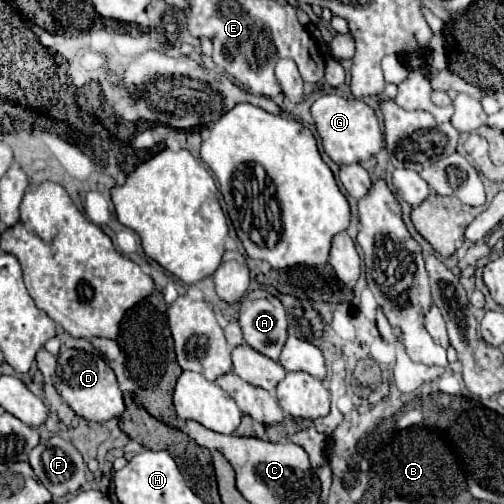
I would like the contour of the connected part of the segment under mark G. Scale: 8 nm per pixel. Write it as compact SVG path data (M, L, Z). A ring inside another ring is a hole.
M325 94L313 102L311 116L315 120L315 128L321 138L323 150L335 164L355 164L359 160L367 160L375 156L383 146L383 134L377 116L363 100L347 100L337 94Z

